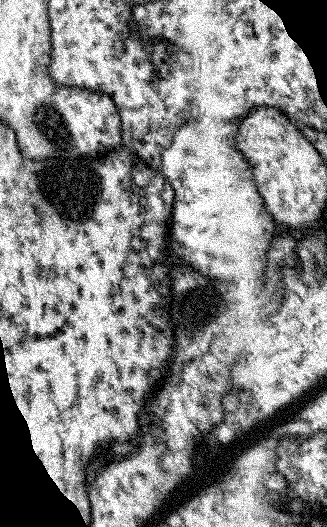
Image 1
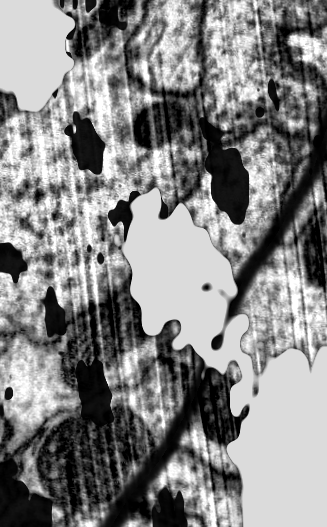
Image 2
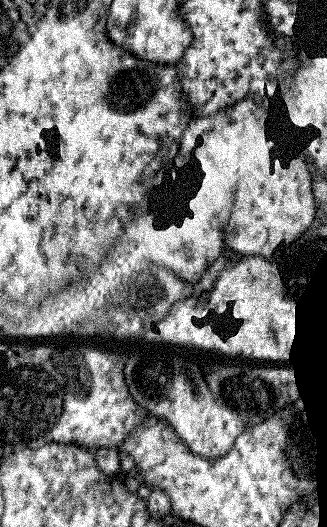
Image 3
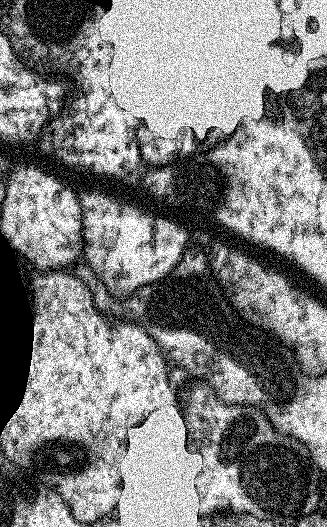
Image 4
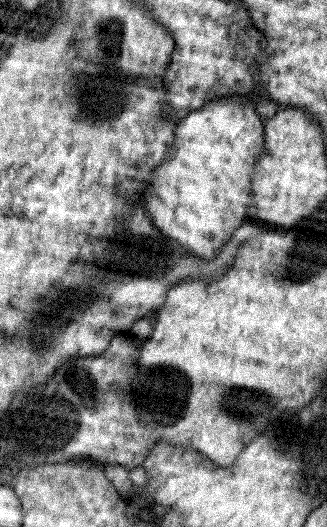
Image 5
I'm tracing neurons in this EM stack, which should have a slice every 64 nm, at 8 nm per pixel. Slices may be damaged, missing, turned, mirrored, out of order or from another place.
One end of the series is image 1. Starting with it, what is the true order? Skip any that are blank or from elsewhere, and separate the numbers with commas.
1, 5, 4, 3, 2

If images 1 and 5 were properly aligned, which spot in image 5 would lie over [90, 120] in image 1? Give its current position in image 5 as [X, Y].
[145, 52]

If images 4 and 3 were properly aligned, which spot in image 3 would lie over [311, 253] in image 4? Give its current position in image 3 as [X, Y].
[5, 146]

